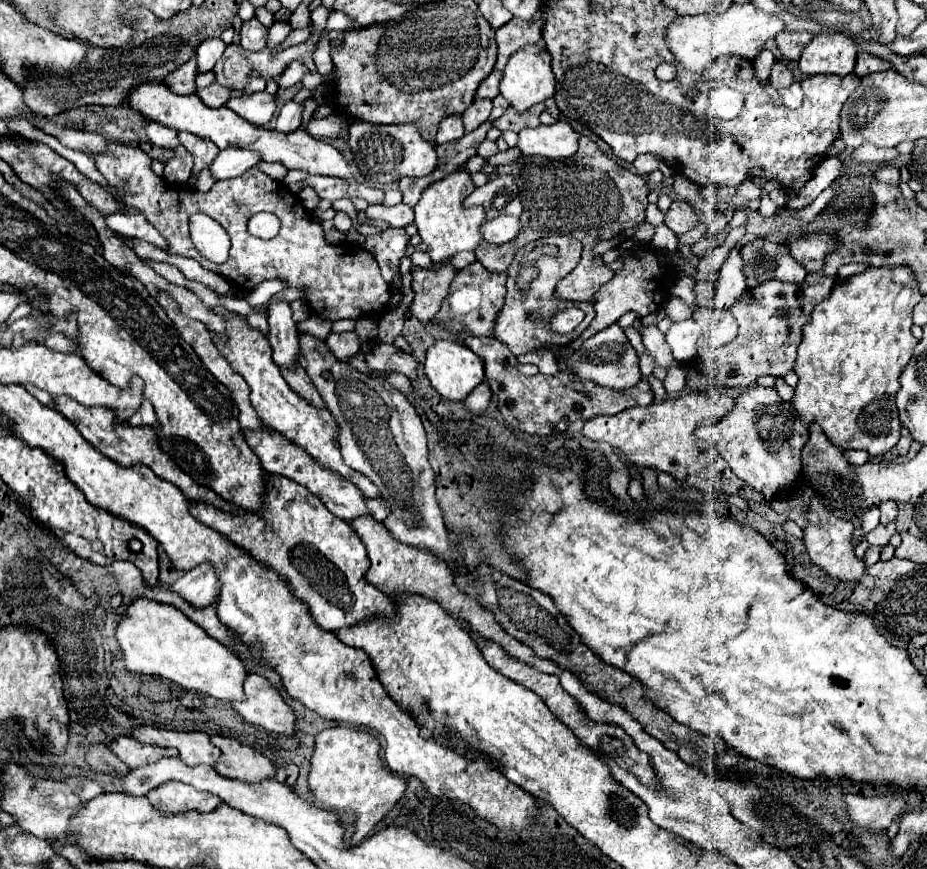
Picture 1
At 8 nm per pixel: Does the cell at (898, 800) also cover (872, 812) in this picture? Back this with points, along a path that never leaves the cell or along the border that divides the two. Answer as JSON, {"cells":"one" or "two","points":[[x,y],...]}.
{"cells":"one","points":[[876,805]]}

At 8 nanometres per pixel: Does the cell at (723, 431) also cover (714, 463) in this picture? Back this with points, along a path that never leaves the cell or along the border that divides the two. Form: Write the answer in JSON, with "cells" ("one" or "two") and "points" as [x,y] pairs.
{"cells":"two","points":[[701,439],[707,440],[718,449],[718,452],[728,463],[732,472]]}

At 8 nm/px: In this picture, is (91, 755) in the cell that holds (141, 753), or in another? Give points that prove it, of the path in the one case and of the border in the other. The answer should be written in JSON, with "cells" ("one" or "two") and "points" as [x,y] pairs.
{"cells":"two","points":[[109,745],[110,750],[129,769]]}

